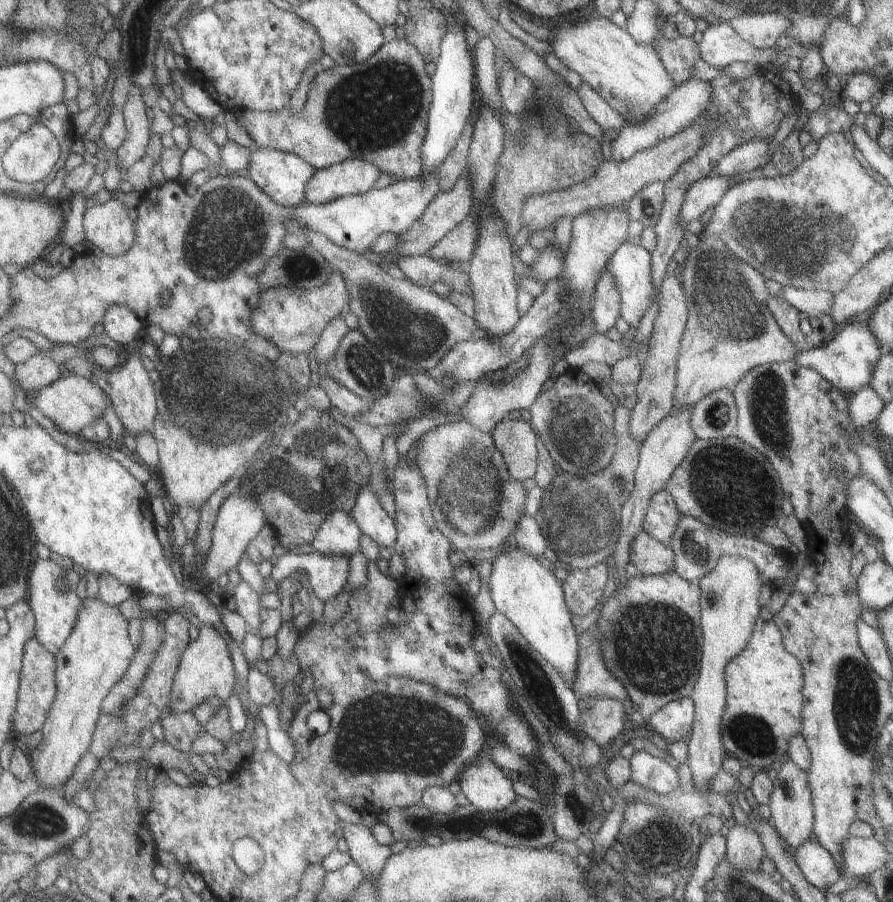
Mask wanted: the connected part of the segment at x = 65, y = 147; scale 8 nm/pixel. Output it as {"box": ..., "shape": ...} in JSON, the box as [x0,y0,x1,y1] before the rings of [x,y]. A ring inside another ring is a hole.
{"box":[40,102,77,174],"shape":[[[60,102],[60,104],[52,106],[42,114],[40,122],[44,122],[52,132],[58,136],[58,141],[62,146],[62,157],[60,158],[58,169],[55,172],[60,174],[60,167],[65,167],[70,154],[72,154],[72,144],[77,139],[76,129],[74,127],[74,120],[67,102]]]}

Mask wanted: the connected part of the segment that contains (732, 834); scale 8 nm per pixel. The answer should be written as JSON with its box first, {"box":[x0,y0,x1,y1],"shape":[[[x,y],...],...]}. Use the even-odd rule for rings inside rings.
{"box":[725,824,765,871],"shape":[[[735,824],[725,837],[726,859],[738,870],[756,871],[765,857],[760,836],[746,824]]]}

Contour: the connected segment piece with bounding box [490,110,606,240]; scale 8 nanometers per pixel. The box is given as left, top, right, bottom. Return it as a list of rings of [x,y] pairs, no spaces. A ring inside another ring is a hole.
[[[530,110],[527,119],[520,114],[506,113],[504,128],[505,150],[493,184],[490,203],[509,224],[509,236],[512,240],[522,228],[528,198],[534,194],[560,191],[586,181],[606,159],[601,152],[603,143],[585,133],[570,134],[564,115],[560,116],[552,130],[544,130],[540,128],[535,110]]]

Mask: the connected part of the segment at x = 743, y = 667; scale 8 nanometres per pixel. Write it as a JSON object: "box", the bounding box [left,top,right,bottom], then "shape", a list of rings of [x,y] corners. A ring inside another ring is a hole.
{"box":[723,613,804,772],"shape":[[[767,613],[758,616],[749,642],[726,664],[724,679],[723,748],[755,772],[768,772],[785,760],[790,738],[801,733],[804,674],[798,658],[785,650],[780,630]]]}

